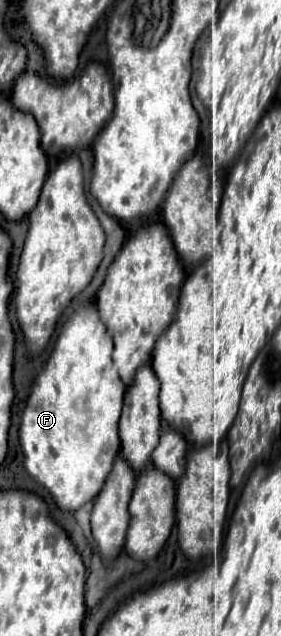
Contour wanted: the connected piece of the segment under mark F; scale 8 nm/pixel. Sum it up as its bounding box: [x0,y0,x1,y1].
[19,303,125,513]

